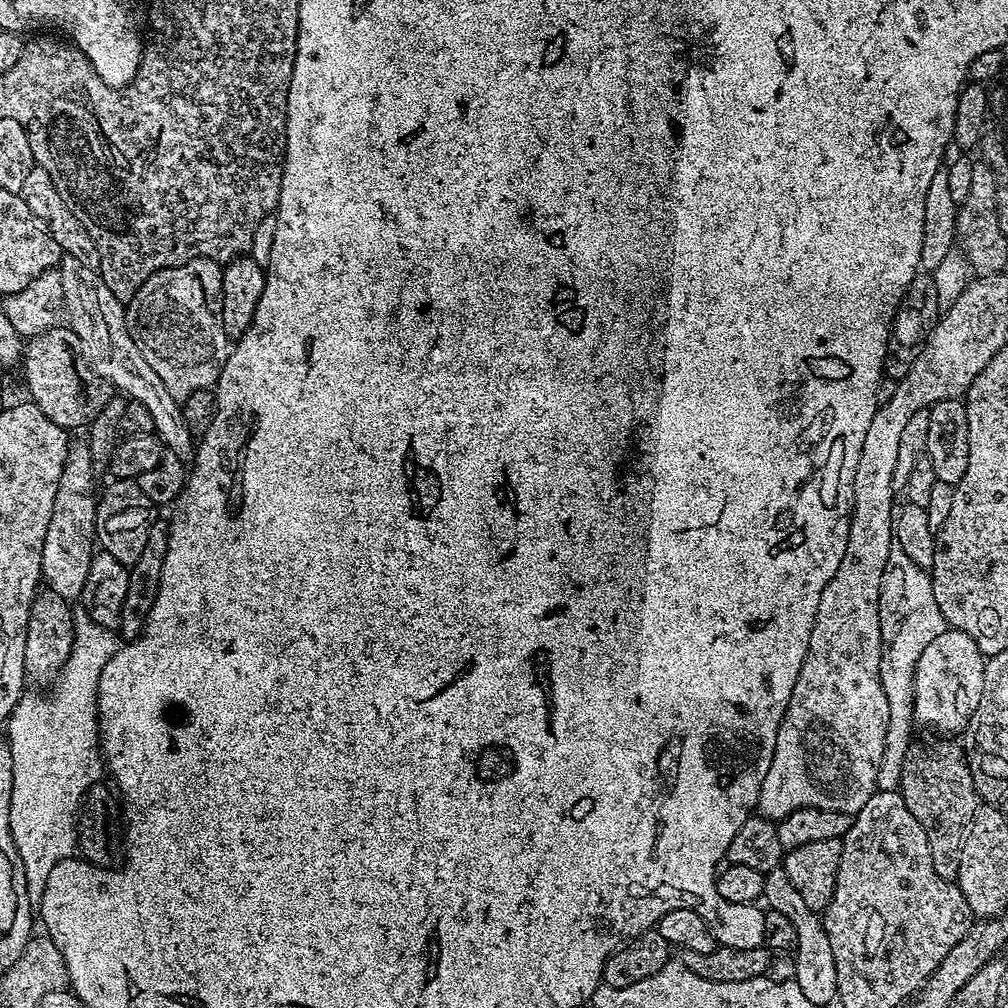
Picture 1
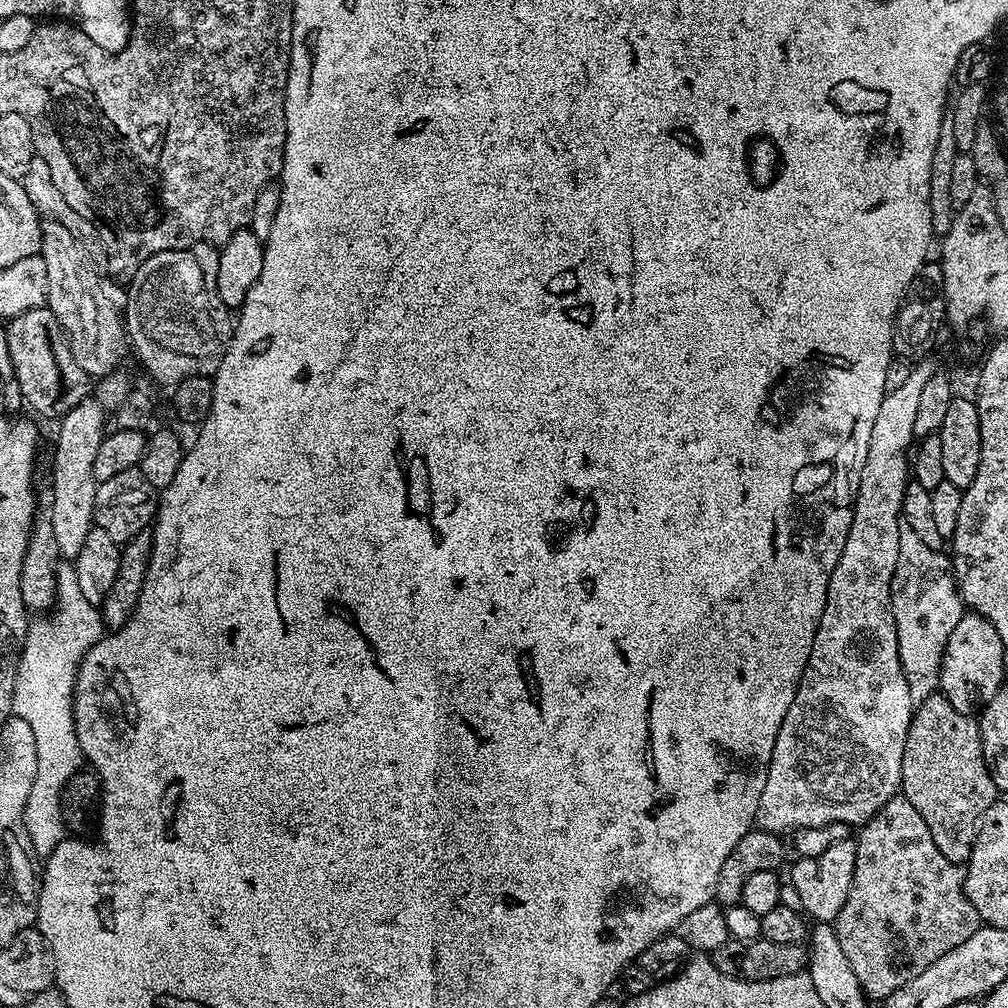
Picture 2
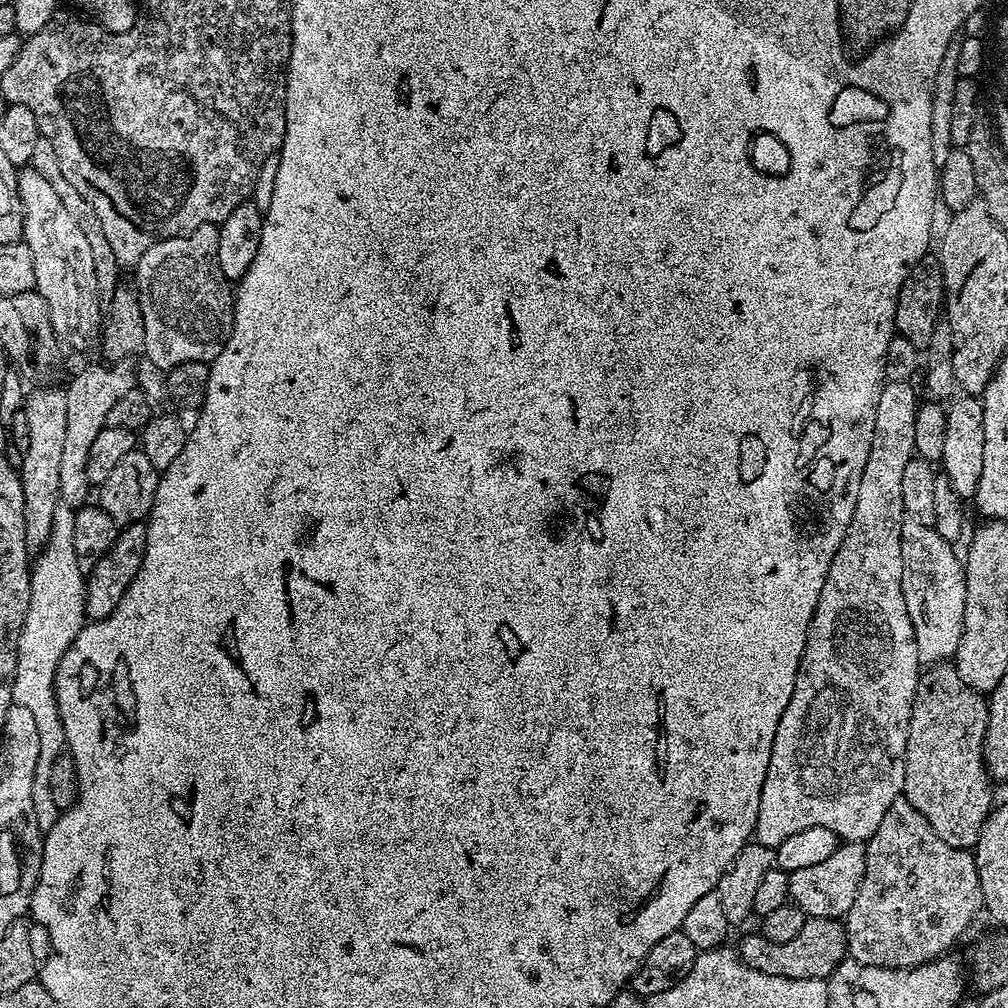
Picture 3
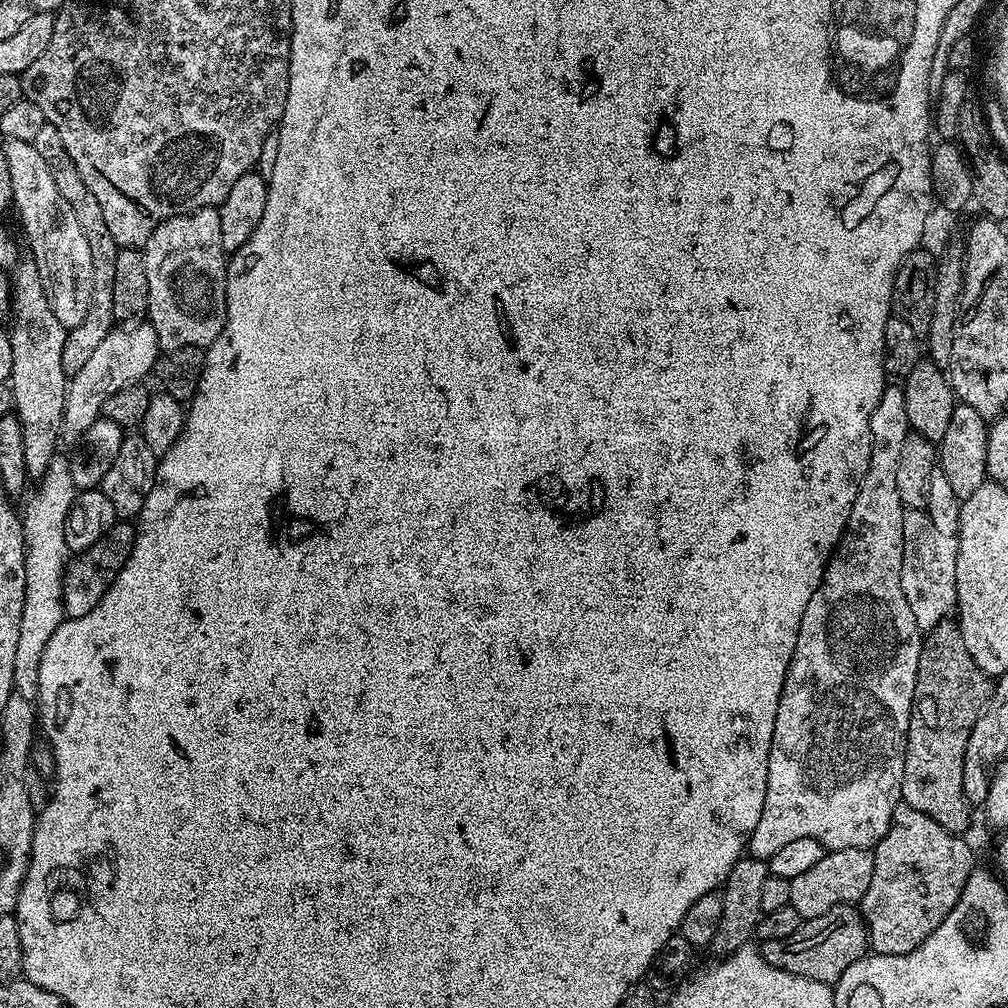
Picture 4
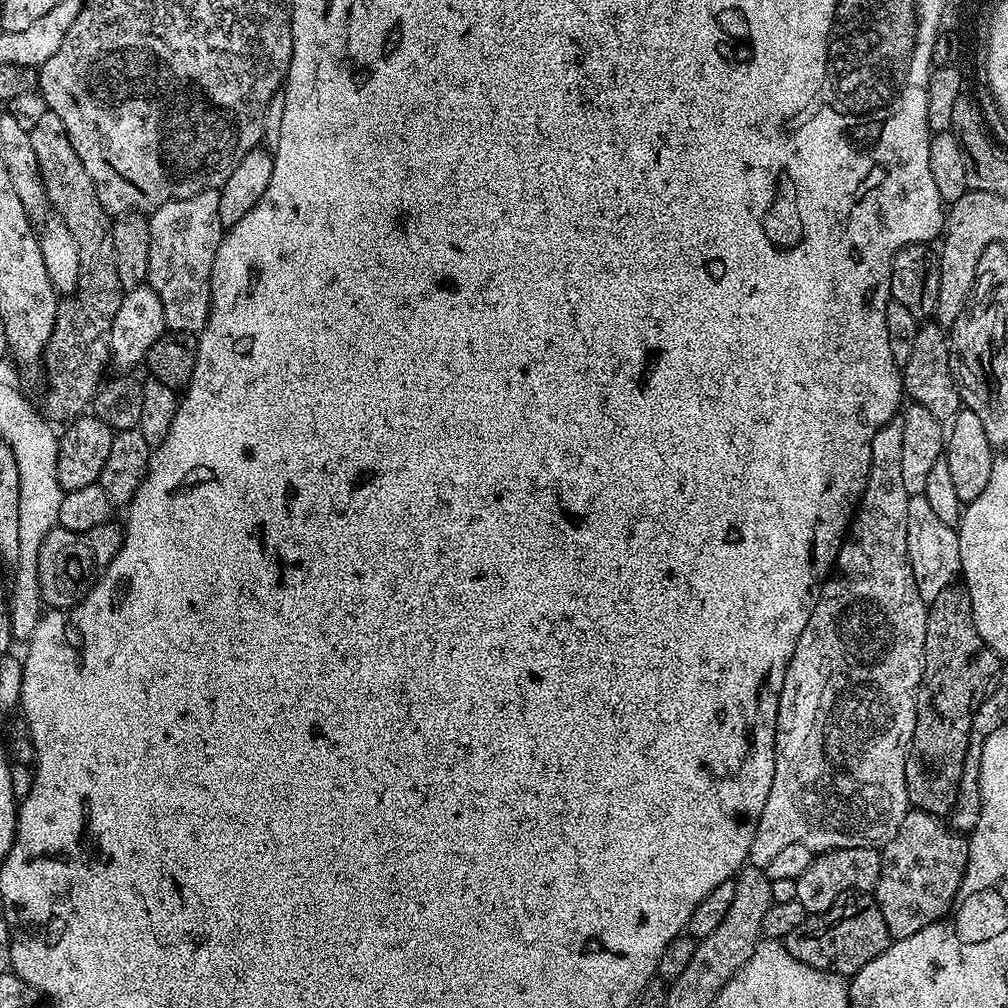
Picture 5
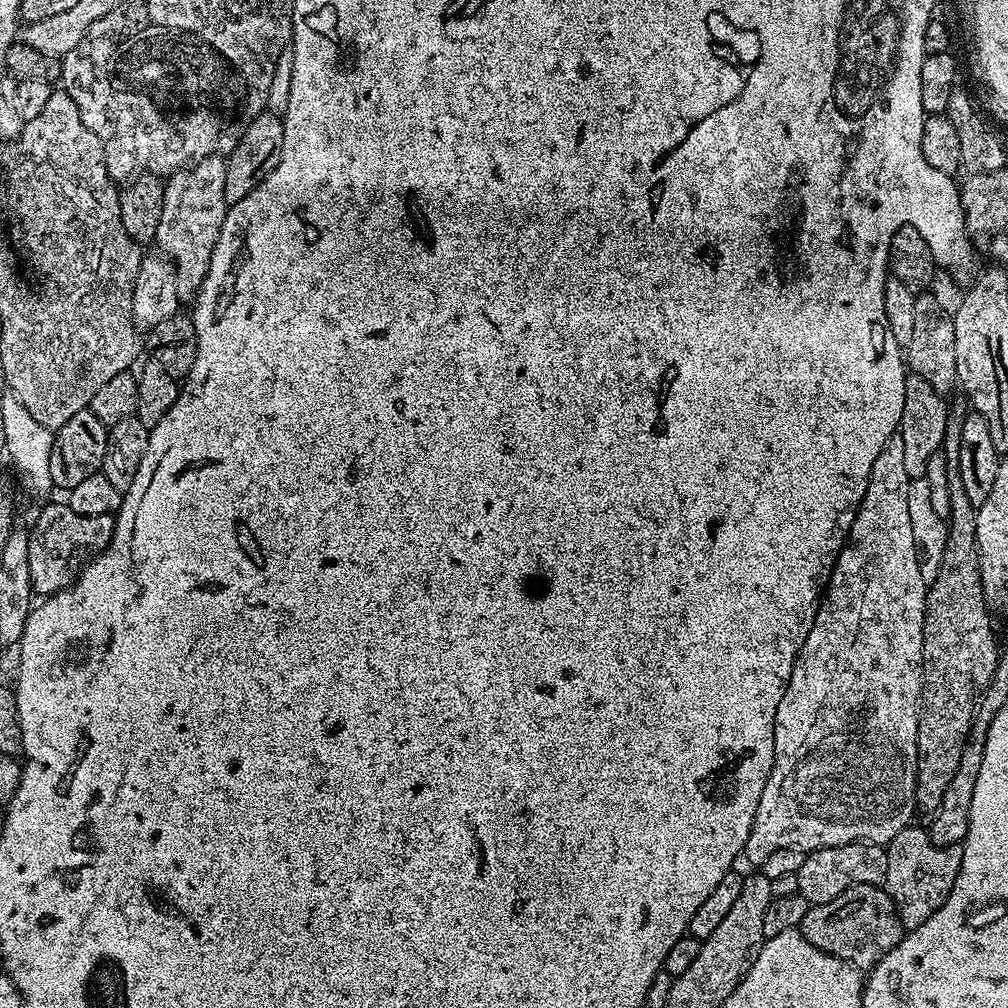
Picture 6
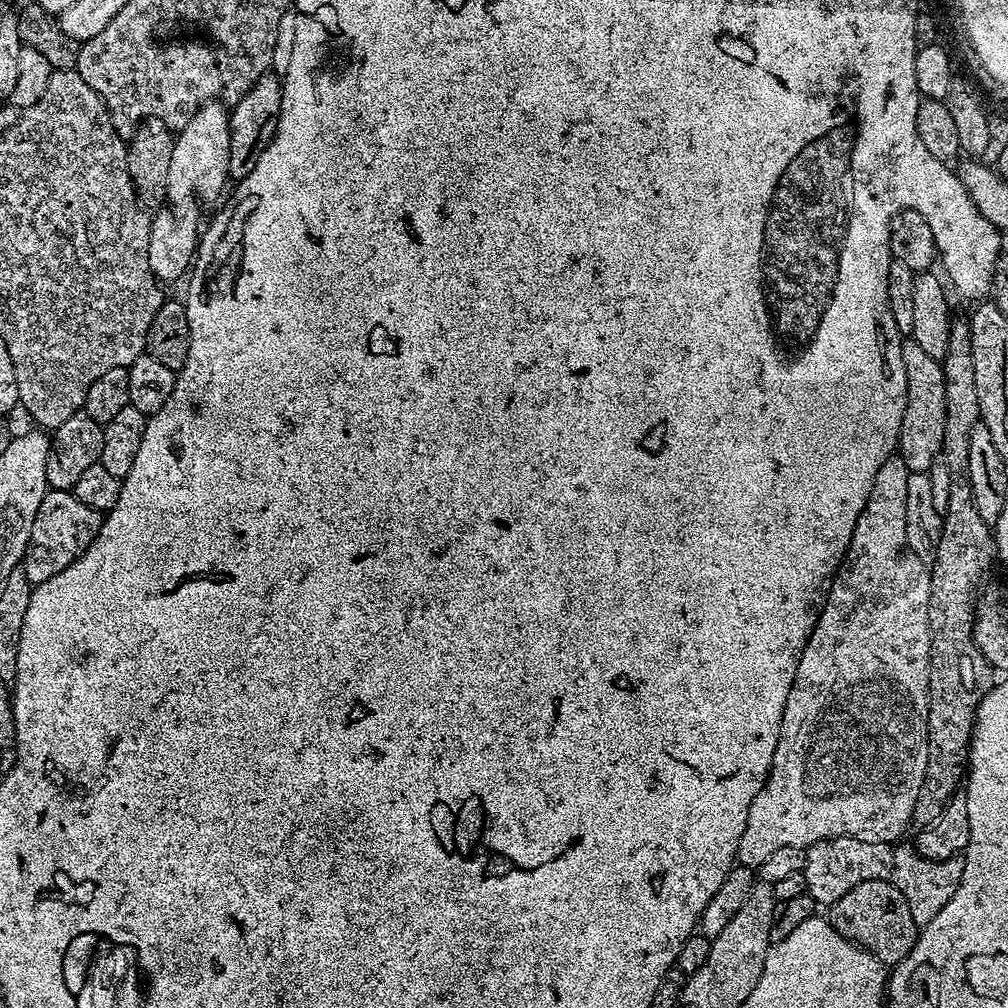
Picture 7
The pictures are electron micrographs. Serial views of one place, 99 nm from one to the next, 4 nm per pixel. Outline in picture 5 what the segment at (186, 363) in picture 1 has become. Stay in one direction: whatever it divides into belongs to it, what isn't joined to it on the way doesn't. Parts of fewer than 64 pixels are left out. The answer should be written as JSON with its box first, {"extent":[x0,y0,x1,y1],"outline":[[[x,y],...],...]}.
{"extent":[147,188,225,334],"outline":[[[207,188],[190,198],[178,198],[158,206],[148,216],[150,266],[147,283],[162,302],[164,327],[168,332],[199,334],[212,312],[212,271],[225,226],[218,214],[219,191]]]}

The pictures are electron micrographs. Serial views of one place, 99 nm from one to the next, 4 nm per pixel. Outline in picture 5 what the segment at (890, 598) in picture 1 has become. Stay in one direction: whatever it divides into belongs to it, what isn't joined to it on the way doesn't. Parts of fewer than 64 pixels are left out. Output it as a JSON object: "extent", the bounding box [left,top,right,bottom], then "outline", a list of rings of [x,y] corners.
{"extent":[906,495,960,602],"outline":[[[924,495],[909,496],[906,506],[906,550],[910,570],[914,574],[914,582],[918,586],[918,594],[926,602],[938,598],[942,590],[949,588],[957,579],[960,570],[960,555],[958,554],[958,531],[946,526],[934,515],[930,502]]]}

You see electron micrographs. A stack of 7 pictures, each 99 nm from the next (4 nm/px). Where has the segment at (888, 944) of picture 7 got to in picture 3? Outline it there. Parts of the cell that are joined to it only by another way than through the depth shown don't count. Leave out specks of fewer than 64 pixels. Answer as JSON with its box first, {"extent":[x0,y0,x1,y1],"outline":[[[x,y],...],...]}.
{"extent":[738,918,848,980],"outline":[[[818,918],[805,919],[802,931],[790,938],[790,942],[770,942],[764,936],[753,934],[738,947],[740,961],[762,974],[774,974],[782,978],[802,978],[803,980],[824,980],[831,976],[848,950],[848,933],[840,920]]]}

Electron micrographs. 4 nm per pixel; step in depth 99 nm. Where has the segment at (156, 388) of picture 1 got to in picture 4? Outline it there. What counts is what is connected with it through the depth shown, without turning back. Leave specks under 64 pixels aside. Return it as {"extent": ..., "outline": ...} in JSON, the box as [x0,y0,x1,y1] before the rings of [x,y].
{"extent":[2,141,96,330],"outline":[[[7,141],[2,151],[6,154],[6,166],[10,170],[12,204],[20,215],[24,236],[28,239],[30,259],[38,266],[38,278],[42,278],[42,290],[54,318],[62,322],[65,330],[82,326],[92,310],[92,279],[96,275],[91,265],[90,242],[82,230],[82,222],[74,214],[70,202],[62,198],[62,190],[54,182],[52,167],[38,154],[35,143]]]}

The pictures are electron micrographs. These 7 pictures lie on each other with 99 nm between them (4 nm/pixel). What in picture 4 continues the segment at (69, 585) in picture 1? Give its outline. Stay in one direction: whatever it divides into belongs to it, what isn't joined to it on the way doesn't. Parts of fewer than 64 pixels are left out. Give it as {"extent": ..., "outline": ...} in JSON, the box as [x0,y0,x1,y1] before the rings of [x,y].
{"extent":[63,318,162,446],"outline":[[[133,318],[117,323],[95,347],[94,354],[86,364],[70,376],[68,397],[64,400],[63,443],[68,443],[68,446],[79,444],[82,434],[86,434],[86,430],[90,430],[90,426],[101,419],[106,398],[110,398],[110,394],[118,394],[118,390],[126,386],[141,383],[145,379],[143,376],[155,369],[161,355],[162,349],[154,334],[154,326],[147,319]]]}

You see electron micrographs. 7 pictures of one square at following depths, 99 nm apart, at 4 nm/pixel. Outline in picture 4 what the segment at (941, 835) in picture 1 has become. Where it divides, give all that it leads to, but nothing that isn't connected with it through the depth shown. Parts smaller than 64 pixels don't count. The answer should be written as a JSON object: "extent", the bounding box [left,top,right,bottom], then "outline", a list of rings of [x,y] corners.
{"extent":[900,622,994,833],"outline":[[[945,622],[923,637],[918,658],[918,678],[908,727],[908,749],[900,799],[914,810],[934,818],[947,832],[967,833],[970,805],[962,790],[962,766],[970,730],[994,687],[990,677],[978,670],[955,623]]]}

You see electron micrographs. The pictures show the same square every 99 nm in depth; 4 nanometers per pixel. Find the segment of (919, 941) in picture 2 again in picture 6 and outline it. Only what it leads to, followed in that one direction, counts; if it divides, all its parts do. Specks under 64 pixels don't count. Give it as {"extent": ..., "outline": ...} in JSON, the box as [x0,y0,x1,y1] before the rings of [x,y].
{"extent":[882,826,965,929],"outline":[[[909,826],[898,830],[886,846],[886,878],[882,885],[898,910],[898,918],[905,929],[922,926],[950,898],[954,882],[965,867],[964,849],[959,844],[942,846],[930,838],[927,827]]]}

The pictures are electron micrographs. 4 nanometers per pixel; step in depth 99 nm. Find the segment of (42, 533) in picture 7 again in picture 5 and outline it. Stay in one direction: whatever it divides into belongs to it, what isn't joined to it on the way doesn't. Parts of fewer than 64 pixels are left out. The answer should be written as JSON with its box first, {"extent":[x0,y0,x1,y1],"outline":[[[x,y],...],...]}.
{"extent":[40,522,124,610],"outline":[[[109,522],[103,524],[102,526],[94,526],[94,530],[90,533],[87,532],[71,532],[70,530],[66,530],[62,527],[55,527],[49,532],[47,538],[44,539],[44,549],[40,551],[40,599],[43,601],[45,605],[49,609],[52,610],[67,610],[69,608],[73,608],[75,604],[80,604],[86,598],[86,594],[92,589],[93,584],[96,583],[97,579],[104,571],[110,566],[110,562],[113,558],[118,554],[118,550],[122,546],[122,542],[124,541],[124,529],[121,527],[119,523]]]}

